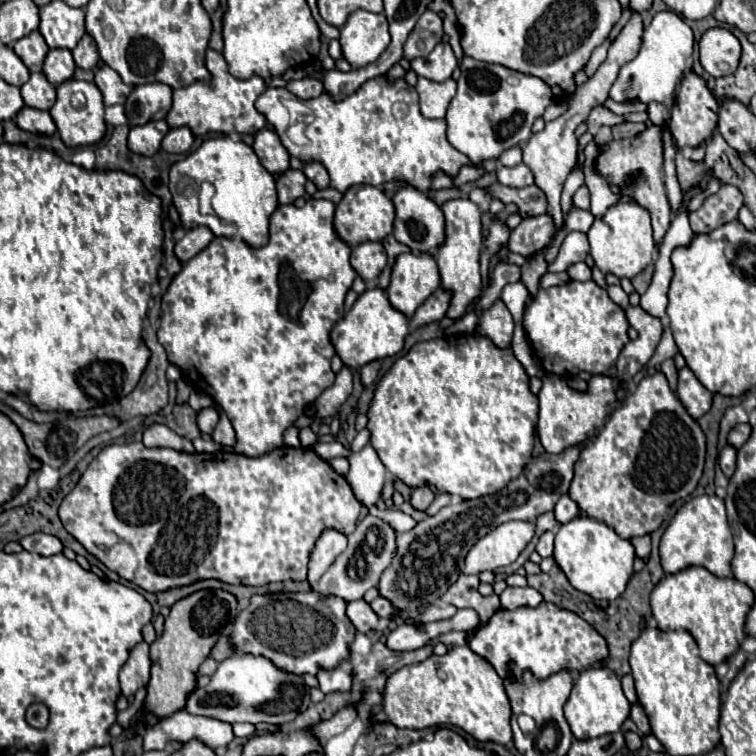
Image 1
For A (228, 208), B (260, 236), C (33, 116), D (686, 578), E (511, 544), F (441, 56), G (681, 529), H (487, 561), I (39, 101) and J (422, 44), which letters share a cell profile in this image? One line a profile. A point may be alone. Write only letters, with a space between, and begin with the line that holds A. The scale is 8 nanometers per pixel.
A B
C
D
E H
F
G
I
J

